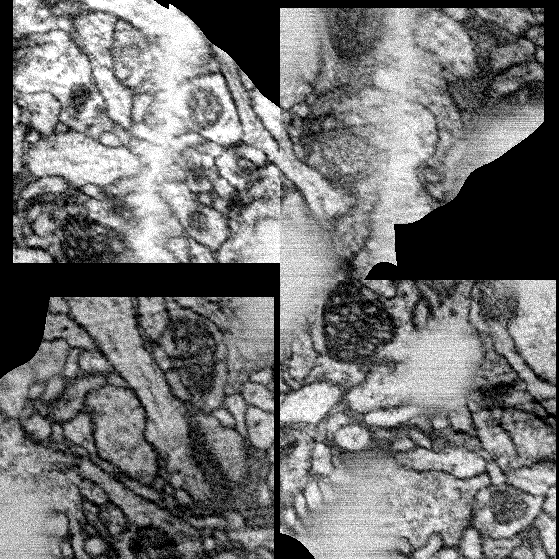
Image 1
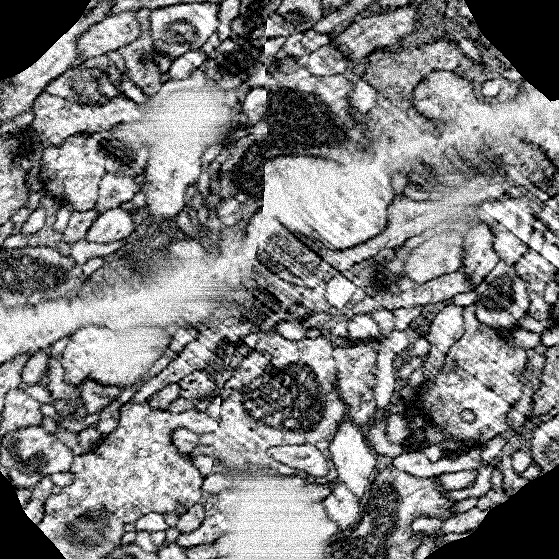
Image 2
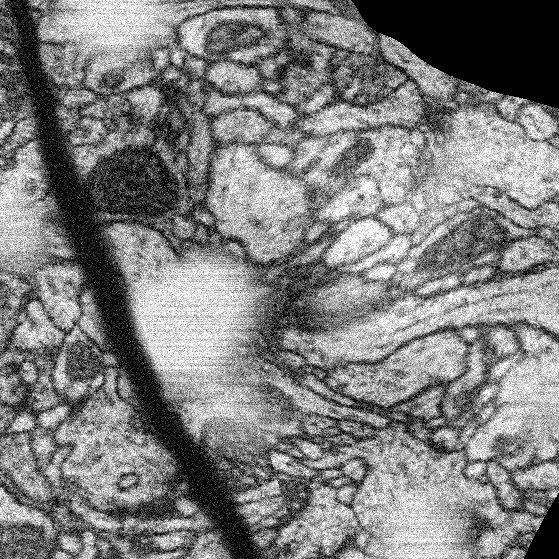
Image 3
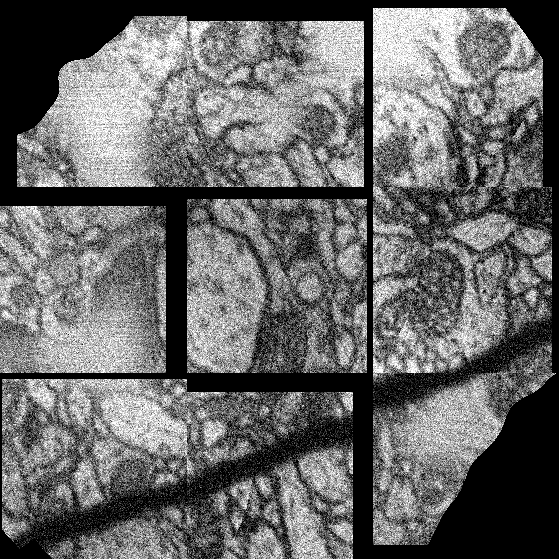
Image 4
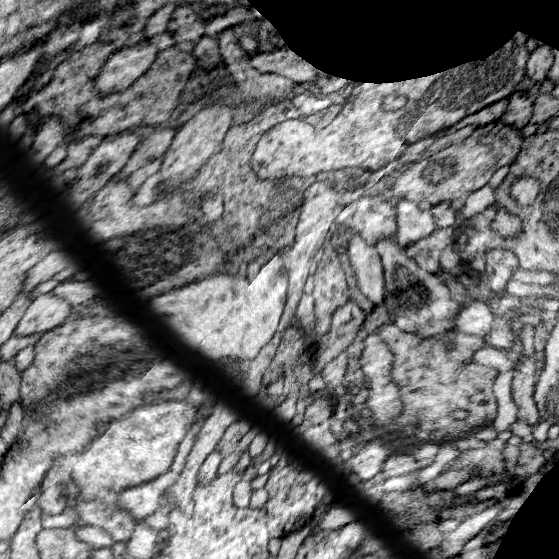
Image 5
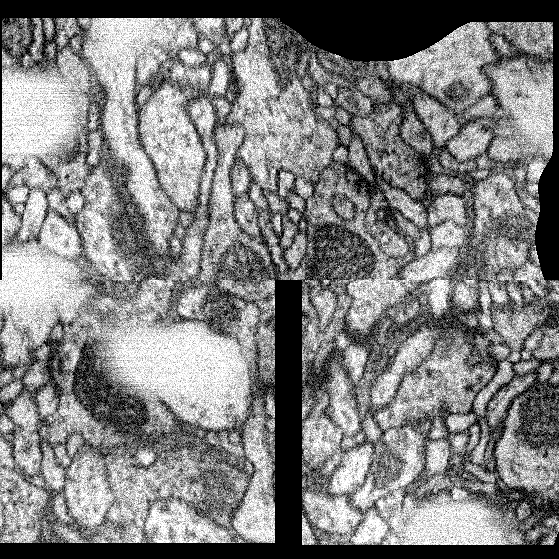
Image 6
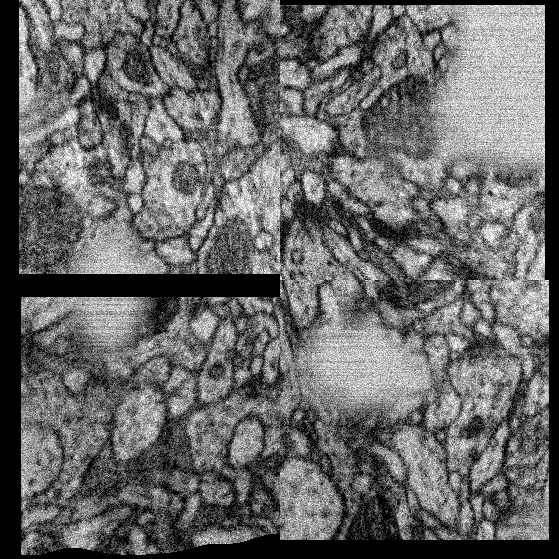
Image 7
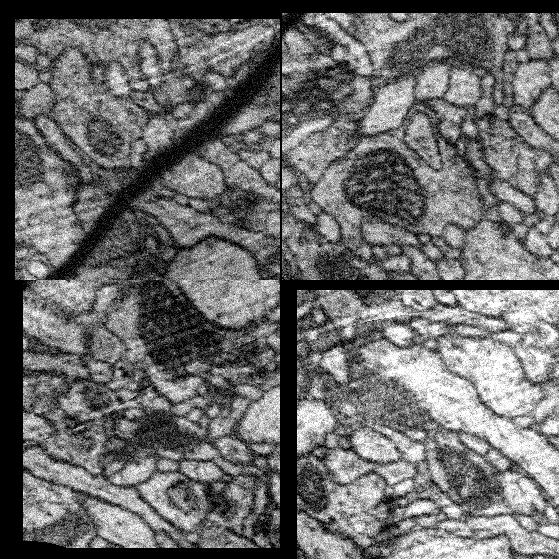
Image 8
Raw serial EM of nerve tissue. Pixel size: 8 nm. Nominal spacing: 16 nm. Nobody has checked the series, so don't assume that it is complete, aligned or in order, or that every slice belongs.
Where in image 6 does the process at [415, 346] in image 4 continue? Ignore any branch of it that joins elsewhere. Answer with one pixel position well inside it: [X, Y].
[293, 255]

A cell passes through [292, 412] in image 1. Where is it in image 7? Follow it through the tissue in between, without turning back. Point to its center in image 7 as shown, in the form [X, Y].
[314, 137]

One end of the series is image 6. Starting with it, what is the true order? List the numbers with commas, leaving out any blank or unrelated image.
6, 5, 7, 1, 3, 2, 8, 4

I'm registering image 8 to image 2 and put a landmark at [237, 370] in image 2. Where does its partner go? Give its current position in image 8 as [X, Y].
[397, 243]

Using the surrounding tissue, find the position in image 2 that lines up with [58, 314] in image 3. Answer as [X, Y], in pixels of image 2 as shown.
[517, 246]

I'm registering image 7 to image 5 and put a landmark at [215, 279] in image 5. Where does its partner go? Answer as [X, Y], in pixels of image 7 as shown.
[46, 324]

